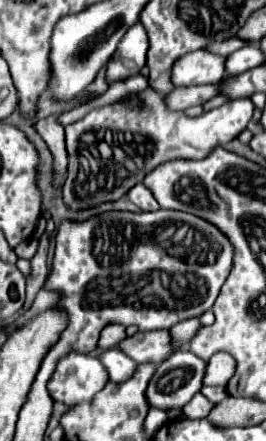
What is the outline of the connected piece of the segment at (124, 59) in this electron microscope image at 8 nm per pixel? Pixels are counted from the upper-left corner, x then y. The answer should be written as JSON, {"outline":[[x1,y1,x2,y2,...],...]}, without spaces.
{"outline":[[136,22,118,44,118,50,114,52,112,60,108,62,106,80,108,84,116,82,118,78,128,78,140,72,140,68,146,64,146,52,148,52,148,36,140,22]]}

